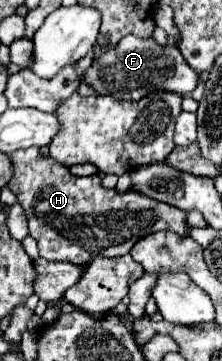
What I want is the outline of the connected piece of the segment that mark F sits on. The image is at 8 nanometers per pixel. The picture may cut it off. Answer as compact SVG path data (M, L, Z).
M127 35L119 41L119 45L115 49L107 51L99 61L95 61L87 69L87 73L83 75L81 81L93 85L99 95L111 95L115 99L137 101L157 89L187 95L197 85L197 73L187 65L187 61L183 59L183 55L179 53L177 47L157 45L153 41L153 37L139 39L139 37Z

